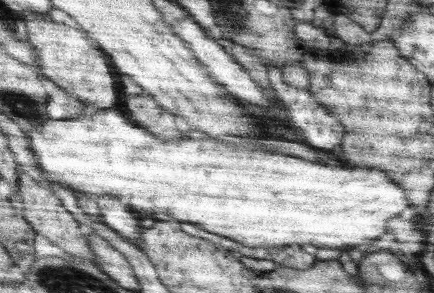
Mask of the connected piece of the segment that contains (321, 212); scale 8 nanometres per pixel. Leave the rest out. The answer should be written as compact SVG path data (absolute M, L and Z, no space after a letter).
M112 108L90 110L86 115L72 119L49 119L27 134L31 141L30 151L38 159L42 173L50 181L77 195L126 197L128 203L140 211L163 212L179 223L192 223L206 232L224 235L248 247L282 247L294 243L302 246L311 243L317 248L344 248L345 245L370 244L382 235L388 219L396 215L400 217L410 205L404 189L382 169L322 165L290 155L238 149L224 145L218 139L196 141L182 137L161 140Z

